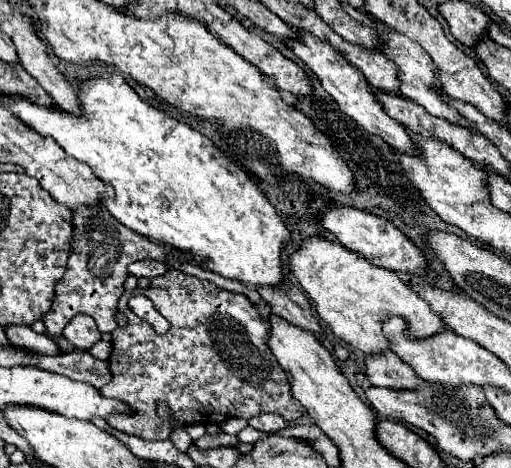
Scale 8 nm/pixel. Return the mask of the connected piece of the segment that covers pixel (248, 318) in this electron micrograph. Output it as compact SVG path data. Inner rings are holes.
M169 268L169 272L167 272L165 276L153 278L149 288L143 288L143 290L141 290L141 288L135 288L135 290L131 290L131 292L123 292L117 308L127 316L129 324L127 324L125 328L115 328L115 332L113 332L113 352L111 352L111 356L109 356L109 368L111 368L113 378L111 378L109 384L105 384L103 388L99 388L99 394L105 396L105 398L113 398L113 400L125 402L125 404L131 408L131 414L111 414L111 416L107 418L107 424L109 424L111 428L121 430L121 432L125 432L125 434L139 436L139 438L143 438L143 440L167 440L167 438L171 438L171 434L173 434L173 430L175 430L177 426L189 426L189 424L205 424L205 426L217 424L217 426L219 426L219 424L223 424L223 422L229 420L229 418L245 418L245 420L249 420L249 418L259 416L259 414L265 414L265 412L275 412L275 414L283 416L287 422L293 422L293 420L297 420L299 416L305 414L305 408L299 404L299 400L295 400L295 398L291 396L291 384L289 384L283 368L279 366L277 358L273 356L271 348L267 346L269 332L271 332L271 324L269 324L263 316L259 316L259 312L253 308L253 304L249 302L247 296L237 294L237 292L229 292L229 290L221 290L221 288L217 287L214 283L199 280L199 278L195 278L195 276L183 274L183 272L175 270L175 268ZM135 294L147 296L147 298L155 304L157 312L169 322L169 330L167 330L165 334L157 334L157 332L149 326L149 322L139 320L139 318L129 310L127 302L129 302L129 298L135 296ZM157 402L163 402L163 404L167 404L167 406L171 408L171 418L169 418L169 420L165 420L165 418L161 418L161 416L157 414Z

